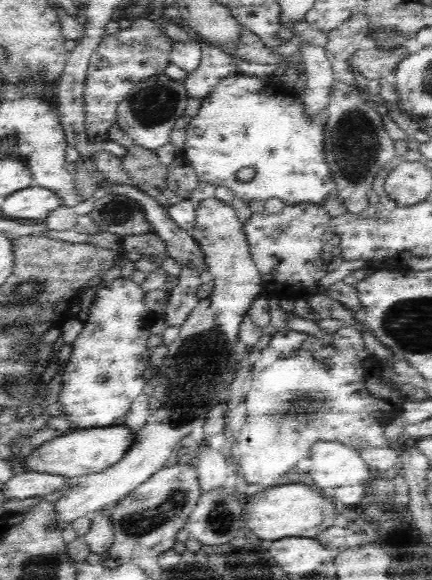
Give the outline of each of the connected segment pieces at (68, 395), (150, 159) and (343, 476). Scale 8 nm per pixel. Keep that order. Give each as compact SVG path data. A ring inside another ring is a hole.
M118 278L114 282L100 288L90 310L90 317L84 323L83 330L71 345L72 355L63 372L61 388L56 403L60 404L60 417L72 423L74 430L90 427L106 427L115 425L118 418L129 412L132 400L144 390L142 373L148 367L147 357L150 352L147 340L150 337L150 327L155 316L148 311L144 301L145 293L131 278Z
M133 145L127 148L122 164L131 178L130 184L152 196L166 209L180 202L181 198L166 185L168 167L160 162L157 151Z
M317 442L312 447L310 460L314 484L330 492L343 486L363 485L372 478L361 454L342 443Z

